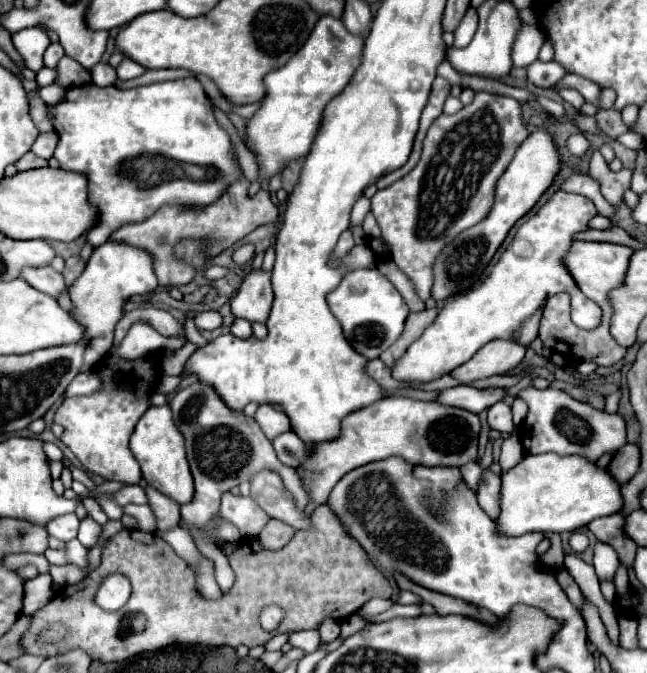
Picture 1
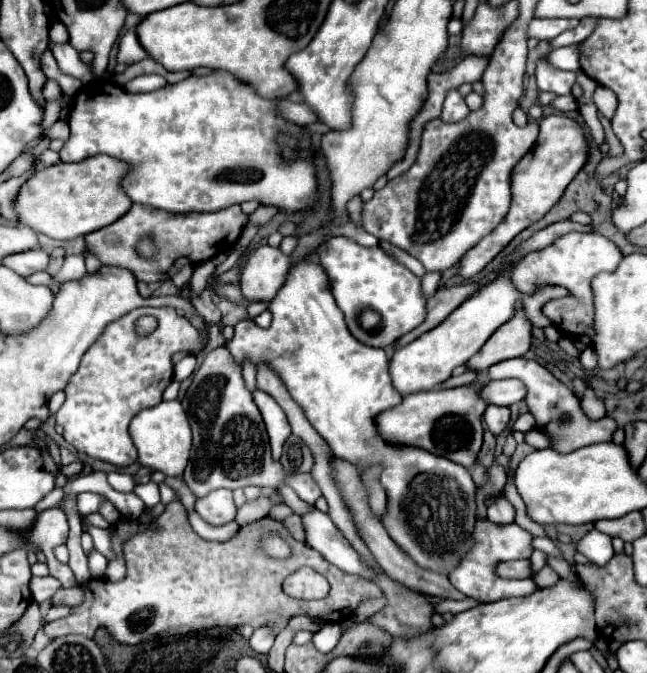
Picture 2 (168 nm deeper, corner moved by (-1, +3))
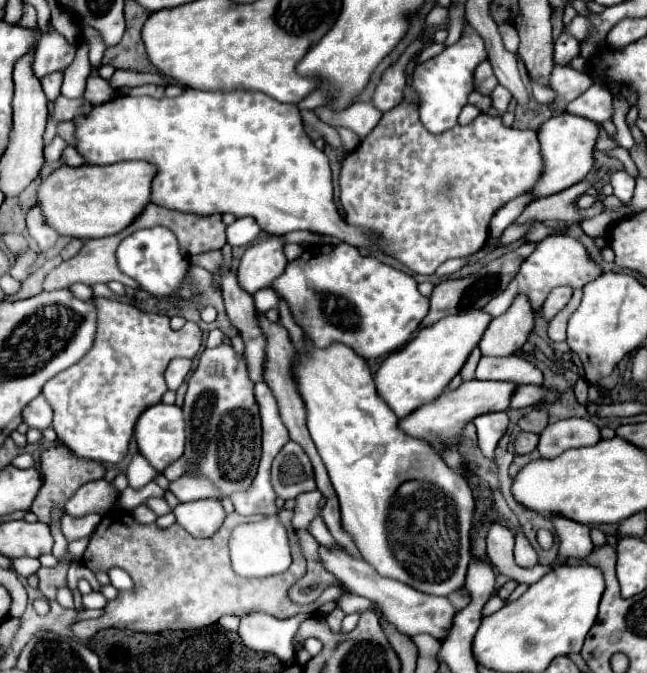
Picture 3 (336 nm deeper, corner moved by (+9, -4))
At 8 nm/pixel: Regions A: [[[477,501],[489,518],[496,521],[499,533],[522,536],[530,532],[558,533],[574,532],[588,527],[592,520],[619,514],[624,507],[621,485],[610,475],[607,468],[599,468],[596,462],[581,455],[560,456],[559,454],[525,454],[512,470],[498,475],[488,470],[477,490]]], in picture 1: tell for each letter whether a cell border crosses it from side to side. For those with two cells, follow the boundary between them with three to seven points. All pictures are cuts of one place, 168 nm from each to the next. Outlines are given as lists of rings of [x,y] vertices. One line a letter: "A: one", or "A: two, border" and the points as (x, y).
A: two, border (501, 475), (500, 511), (496, 520)

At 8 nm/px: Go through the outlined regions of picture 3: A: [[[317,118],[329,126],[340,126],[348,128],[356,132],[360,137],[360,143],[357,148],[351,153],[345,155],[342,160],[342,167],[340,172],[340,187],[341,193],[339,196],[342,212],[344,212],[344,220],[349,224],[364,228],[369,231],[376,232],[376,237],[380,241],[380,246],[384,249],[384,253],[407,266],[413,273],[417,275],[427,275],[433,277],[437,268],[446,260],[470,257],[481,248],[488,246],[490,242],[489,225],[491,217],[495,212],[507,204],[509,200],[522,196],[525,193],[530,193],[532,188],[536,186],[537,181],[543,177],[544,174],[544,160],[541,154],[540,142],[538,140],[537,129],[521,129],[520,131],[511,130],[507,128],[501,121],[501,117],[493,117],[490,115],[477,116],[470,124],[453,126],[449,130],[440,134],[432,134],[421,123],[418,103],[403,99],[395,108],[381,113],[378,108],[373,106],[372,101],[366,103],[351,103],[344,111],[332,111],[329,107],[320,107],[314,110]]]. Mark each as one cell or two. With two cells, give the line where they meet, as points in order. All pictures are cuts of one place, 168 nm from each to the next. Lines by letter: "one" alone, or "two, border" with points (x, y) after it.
A: two, border (382, 113), (380, 120), (361, 142)

